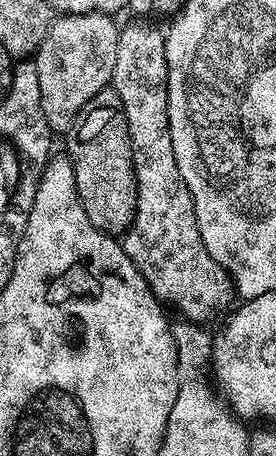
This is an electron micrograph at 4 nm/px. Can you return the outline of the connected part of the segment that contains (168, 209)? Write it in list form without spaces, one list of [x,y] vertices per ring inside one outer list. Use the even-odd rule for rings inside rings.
[[[131,21],[119,30],[117,67],[113,67],[111,85],[117,95],[121,95],[121,107],[125,111],[129,127],[131,154],[137,179],[137,211],[133,223],[126,233],[122,234],[121,244],[160,301],[169,305],[171,303],[186,320],[207,323],[211,313],[221,312],[230,303],[231,297],[236,296],[236,292],[225,267],[221,267],[221,263],[217,263],[217,259],[209,255],[205,243],[201,241],[191,192],[185,179],[181,179],[181,171],[177,171],[177,159],[173,155],[173,135],[169,127],[166,42],[164,30],[150,25],[147,21]]]

